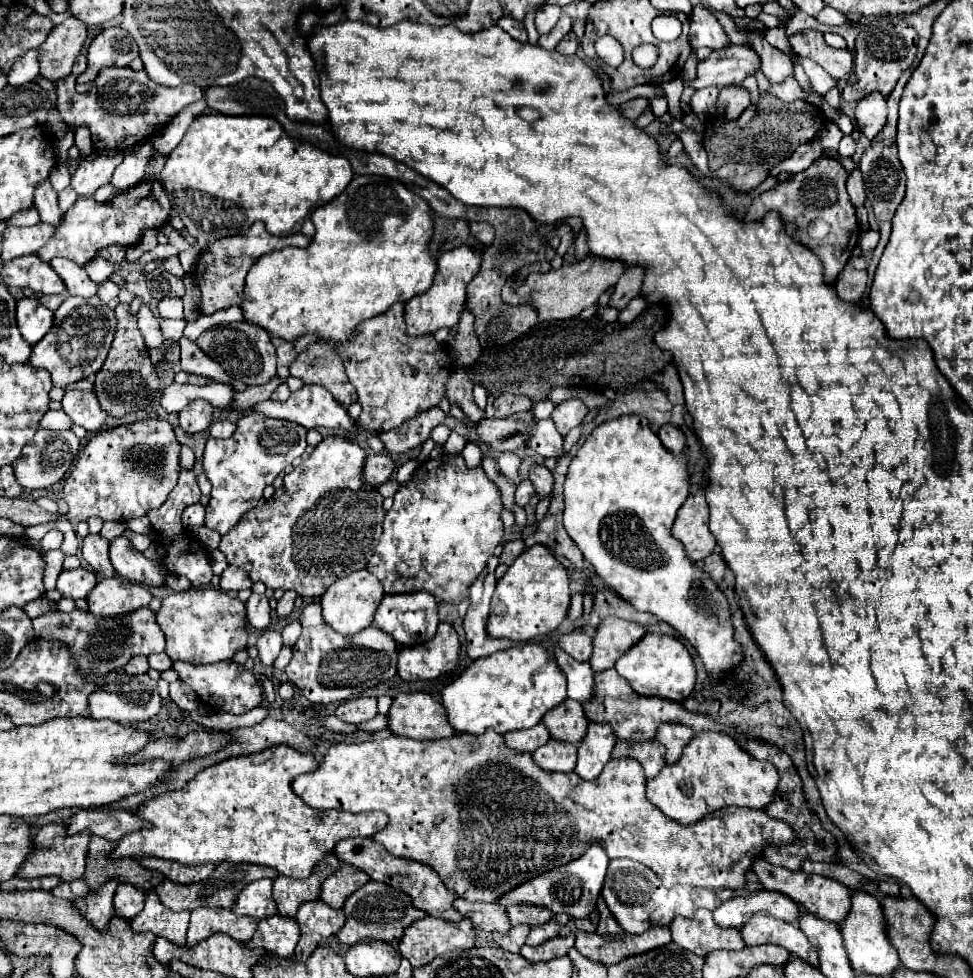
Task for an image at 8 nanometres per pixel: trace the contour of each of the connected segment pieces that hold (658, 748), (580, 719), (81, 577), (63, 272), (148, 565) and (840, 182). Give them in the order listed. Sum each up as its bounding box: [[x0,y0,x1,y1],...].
[[613,741,665,779],[543,699,587,745],[57,567,97,601],[51,257,97,299],[111,535,169,587],[745,157,859,283]]

